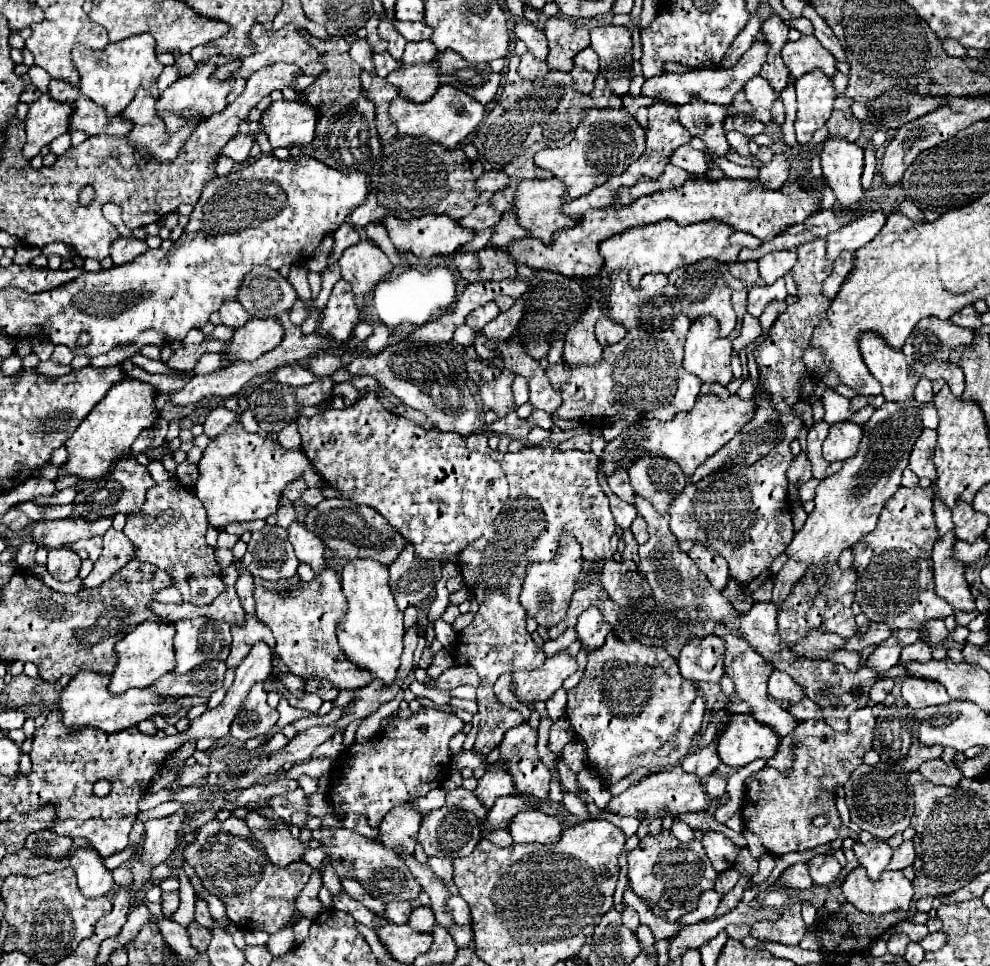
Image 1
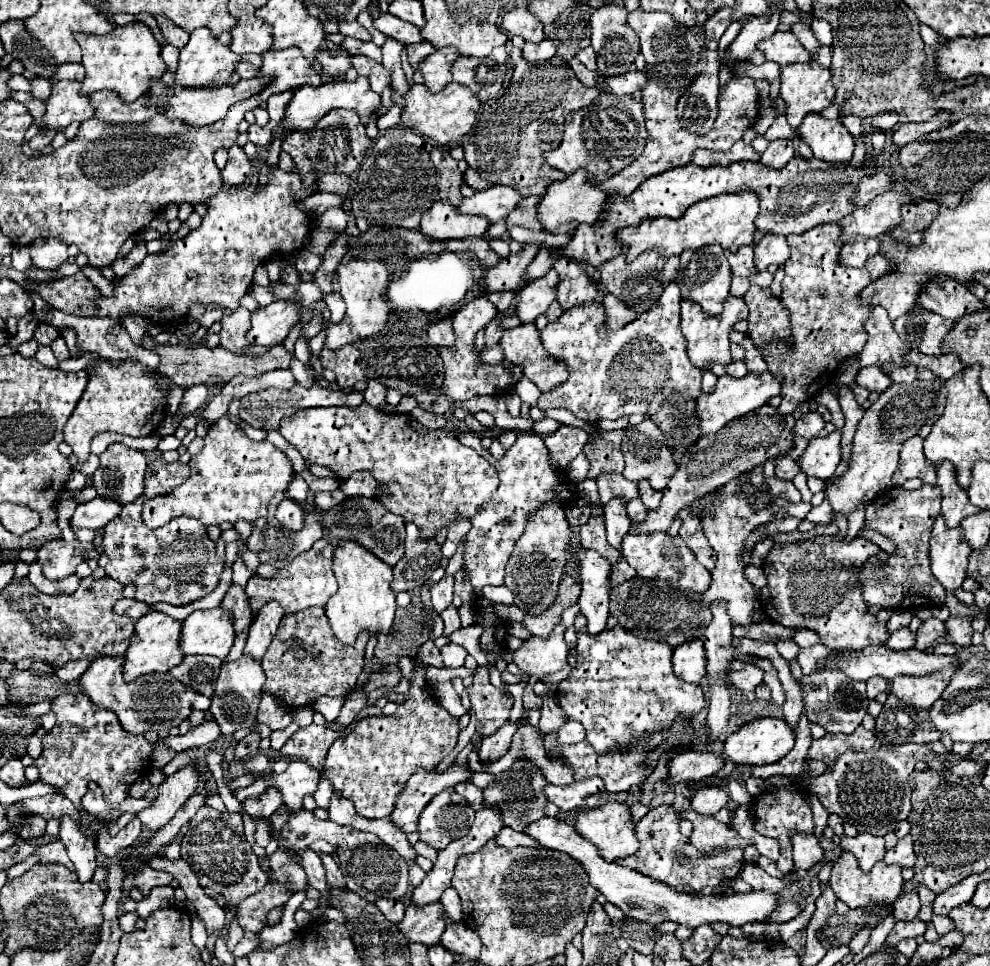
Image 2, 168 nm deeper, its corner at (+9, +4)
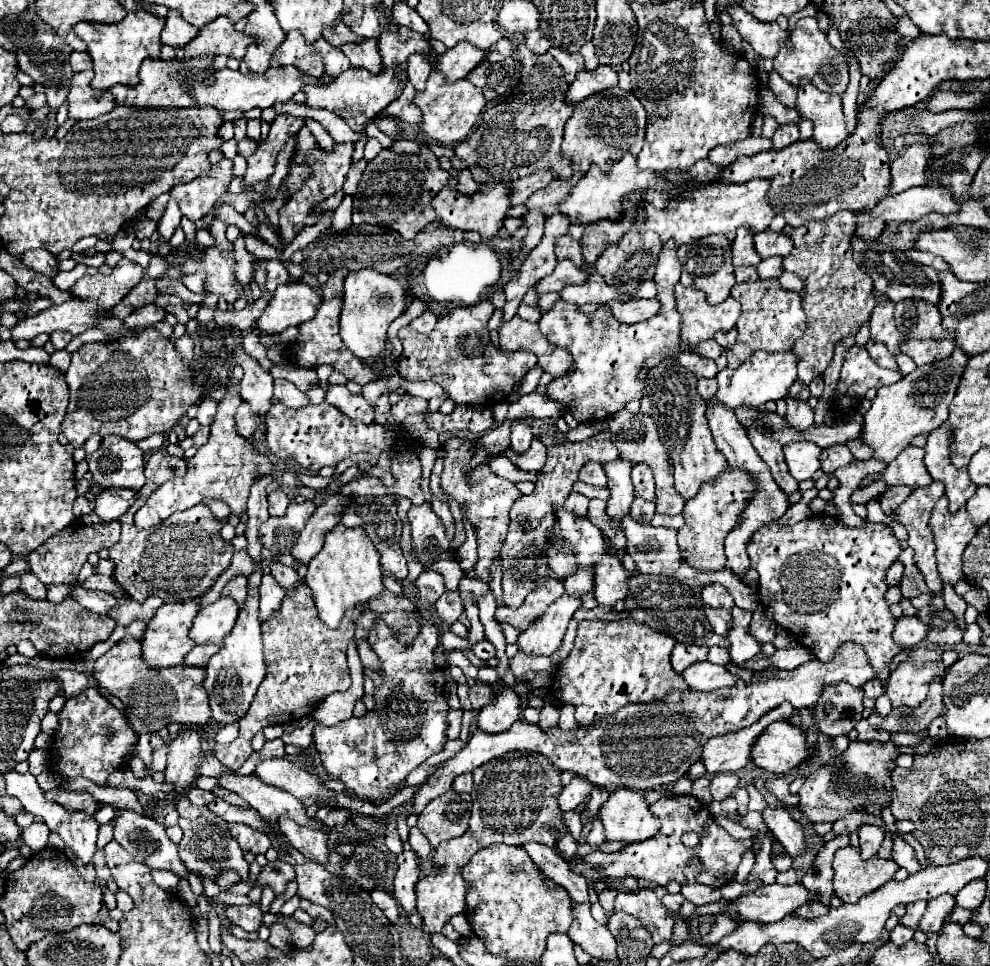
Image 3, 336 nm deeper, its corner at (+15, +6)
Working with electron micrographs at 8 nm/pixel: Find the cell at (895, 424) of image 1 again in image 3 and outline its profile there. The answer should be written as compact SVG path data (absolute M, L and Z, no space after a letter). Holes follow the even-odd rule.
M955 348L955 352L945 358L945 362L919 366L915 372L903 376L899 382L877 390L871 408L863 416L863 430L859 436L873 450L875 460L889 464L897 458L899 450L909 446L913 436L933 432L947 420L947 406L955 396L967 360L969 356Z

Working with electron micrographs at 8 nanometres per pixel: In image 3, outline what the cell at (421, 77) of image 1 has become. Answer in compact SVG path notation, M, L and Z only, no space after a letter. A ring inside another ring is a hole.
M457 42L453 48L445 50L443 54L437 54L437 62L435 62L435 70L441 72L445 76L445 82L455 82L467 76L469 70L473 70L473 66L477 66L477 62L481 62L481 58L485 58L485 50L477 50L473 44L469 42Z

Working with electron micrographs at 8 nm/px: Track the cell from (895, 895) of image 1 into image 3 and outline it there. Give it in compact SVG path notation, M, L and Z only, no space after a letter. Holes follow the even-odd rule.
M853 846L841 848L833 858L833 890L843 902L857 902L863 894L869 894L889 882L899 870L897 862L873 856L869 860L859 858L859 850Z

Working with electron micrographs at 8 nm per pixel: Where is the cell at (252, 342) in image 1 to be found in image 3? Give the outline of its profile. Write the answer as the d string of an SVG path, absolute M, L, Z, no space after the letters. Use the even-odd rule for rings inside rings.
M303 282L277 286L271 302L257 318L259 334L277 336L289 326L307 322L317 312L317 302L321 302L321 292Z

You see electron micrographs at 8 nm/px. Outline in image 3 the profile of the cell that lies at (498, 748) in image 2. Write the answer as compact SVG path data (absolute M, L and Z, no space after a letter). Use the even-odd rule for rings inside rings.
M505 686L501 692L497 692L497 702L493 706L485 706L485 710L477 716L477 726L485 730L487 734L499 734L511 728L513 722L519 720L521 700L513 692L513 688Z

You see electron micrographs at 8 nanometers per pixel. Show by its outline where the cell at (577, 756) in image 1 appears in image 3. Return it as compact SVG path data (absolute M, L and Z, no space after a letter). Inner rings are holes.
M563 706L563 710L561 710L561 716L559 716L559 726L557 726L561 732L573 732L573 730L577 730L579 726L577 726L577 722L575 722L575 718L573 718L573 706Z

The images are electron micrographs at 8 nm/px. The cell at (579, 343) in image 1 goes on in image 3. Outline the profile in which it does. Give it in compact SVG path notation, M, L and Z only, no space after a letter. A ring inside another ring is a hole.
M561 236L557 240L555 254L557 254L557 260L571 260L575 266L583 266L583 262L585 262L579 242L573 240L571 236Z

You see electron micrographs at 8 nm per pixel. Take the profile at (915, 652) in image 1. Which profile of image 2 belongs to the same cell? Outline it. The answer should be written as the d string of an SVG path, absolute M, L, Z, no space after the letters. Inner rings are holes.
M927 618L925 624L921 624L921 628L917 630L915 648L925 650L925 648L929 648L931 644L935 644L941 638L947 638L945 624L941 620L937 620L937 618Z

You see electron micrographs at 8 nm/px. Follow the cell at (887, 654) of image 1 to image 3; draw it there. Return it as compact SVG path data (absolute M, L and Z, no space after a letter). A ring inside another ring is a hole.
M901 616L897 618L895 622L895 630L893 630L893 642L901 648L913 648L917 646L923 636L927 634L929 626L919 622L915 616L913 618L907 618L907 616Z

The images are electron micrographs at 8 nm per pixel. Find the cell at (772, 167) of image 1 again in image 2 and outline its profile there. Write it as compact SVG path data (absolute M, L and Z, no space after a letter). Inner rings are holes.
M775 140L761 154L761 162L771 168L783 168L795 156L793 140Z

